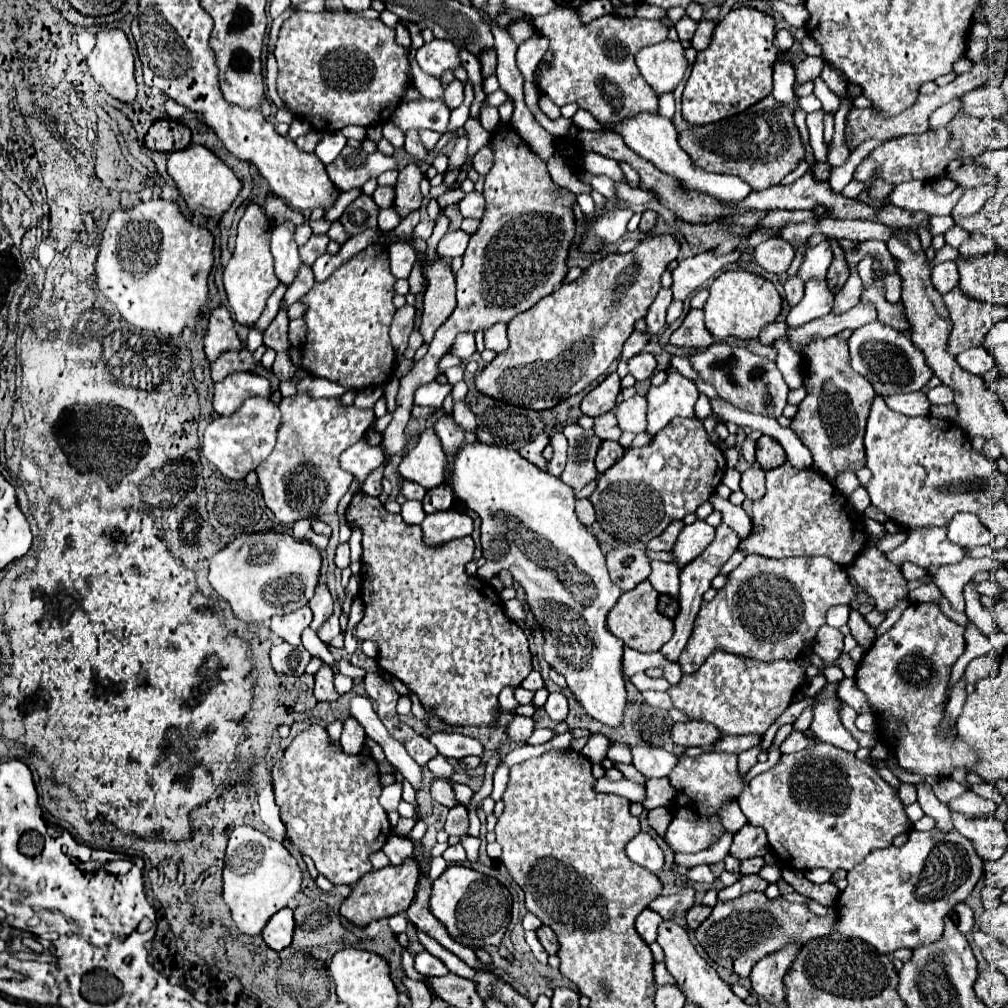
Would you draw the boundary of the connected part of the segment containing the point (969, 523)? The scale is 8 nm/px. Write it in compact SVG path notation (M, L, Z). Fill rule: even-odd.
M957 512L957 516L953 516L951 524L947 526L947 530L949 530L947 534L949 540L963 548L991 544L991 532L981 524L981 518L977 514Z

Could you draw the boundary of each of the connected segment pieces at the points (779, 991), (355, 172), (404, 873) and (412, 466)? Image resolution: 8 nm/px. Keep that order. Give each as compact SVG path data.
M789 940L789 946L783 950L777 950L763 960L759 960L751 970L751 986L753 992L761 998L765 998L769 1004L783 1004L785 1002L785 984L783 976L789 970L789 964L797 958L797 952L801 952L803 944Z
M345 146L341 154L327 166L327 174L341 190L363 186L369 178L377 178L385 170L395 170L393 156L381 152L367 154L361 148Z
M407 860L401 866L385 866L381 870L373 870L365 874L355 886L351 896L341 904L341 914L351 920L357 926L367 926L373 920L379 918L389 918L399 912L405 912L409 904L415 898L417 892L417 882L419 882L419 864L417 860Z
M427 428L417 446L407 452L399 464L399 472L405 480L419 482L423 488L435 488L443 482L443 470L447 466L447 456L443 452L441 440L433 428Z

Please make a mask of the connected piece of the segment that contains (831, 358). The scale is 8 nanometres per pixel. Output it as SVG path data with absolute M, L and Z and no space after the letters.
M845 330L805 348L803 370L809 372L805 374L803 386L809 394L799 404L797 416L791 420L791 428L813 454L813 470L821 472L831 482L835 482L841 472L857 472L865 466L865 422L875 398L873 386L849 364L851 334L851 330Z

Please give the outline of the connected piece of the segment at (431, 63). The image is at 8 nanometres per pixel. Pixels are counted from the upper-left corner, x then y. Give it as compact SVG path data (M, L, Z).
M435 38L433 42L423 44L417 50L417 56L415 58L417 58L421 70L427 72L427 74L433 74L433 76L441 78L443 70L453 68L455 70L455 76L459 78L459 81L465 83L468 80L466 70L461 68L459 48L451 40L439 40L439 38Z

